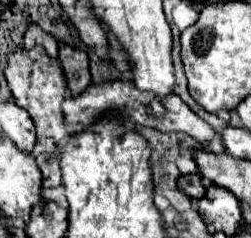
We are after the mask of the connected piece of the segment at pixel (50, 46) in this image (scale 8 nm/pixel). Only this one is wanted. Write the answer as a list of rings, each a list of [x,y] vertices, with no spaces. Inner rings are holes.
[[[31,24],[31,26],[27,28],[27,32],[25,32],[25,44],[23,44],[23,46],[25,46],[25,48],[43,46],[51,58],[57,58],[57,40],[55,40],[51,34],[43,32],[37,24]]]

